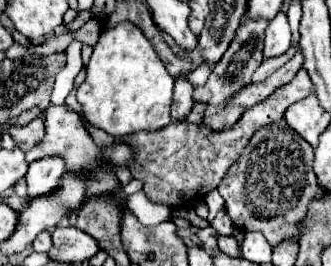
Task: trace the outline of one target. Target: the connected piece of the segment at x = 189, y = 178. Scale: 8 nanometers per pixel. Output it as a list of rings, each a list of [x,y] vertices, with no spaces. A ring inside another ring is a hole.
[[[301,68],[289,84],[277,88],[267,100],[263,100],[261,104],[243,112],[243,116],[235,122],[235,128],[229,128],[229,130],[223,130],[223,132],[211,132],[209,128],[199,128],[197,124],[191,124],[191,122],[173,122],[173,124],[161,128],[159,132],[135,132],[135,134],[129,134],[129,136],[121,136],[121,138],[115,138],[115,136],[95,128],[87,122],[87,118],[83,116],[81,104],[75,98],[75,90],[69,92],[65,104],[81,116],[89,136],[95,140],[97,146],[109,146],[113,142],[125,142],[135,150],[135,162],[131,166],[131,174],[133,174],[133,178],[137,178],[145,184],[143,190],[149,196],[151,202],[165,204],[169,208],[179,208],[181,210],[181,208],[189,208],[189,206],[199,204],[197,200],[205,198],[207,192],[211,192],[213,188],[219,186],[227,168],[231,168],[231,164],[235,164],[235,160],[239,160],[239,152],[243,152],[243,148],[247,148],[249,138],[259,128],[263,128],[267,124],[273,124],[275,120],[281,120],[285,110],[293,102],[303,100],[313,92],[315,92],[315,86],[311,84],[311,78],[309,78],[307,70]]]

